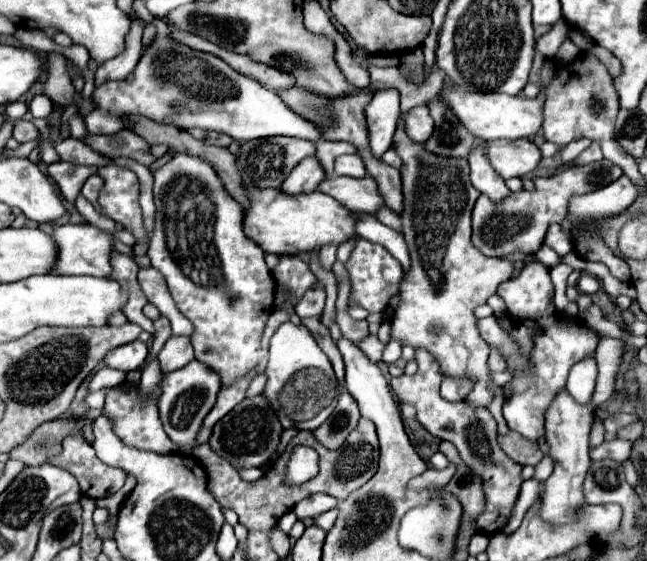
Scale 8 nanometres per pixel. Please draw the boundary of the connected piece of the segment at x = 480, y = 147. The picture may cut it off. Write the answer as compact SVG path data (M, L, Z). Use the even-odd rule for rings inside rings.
M484 141L478 143L476 147L472 147L472 153L468 155L468 163L470 163L472 185L476 185L476 189L480 189L480 193L492 197L492 201L500 201L500 199L508 197L510 189L506 187L504 179L490 165Z

